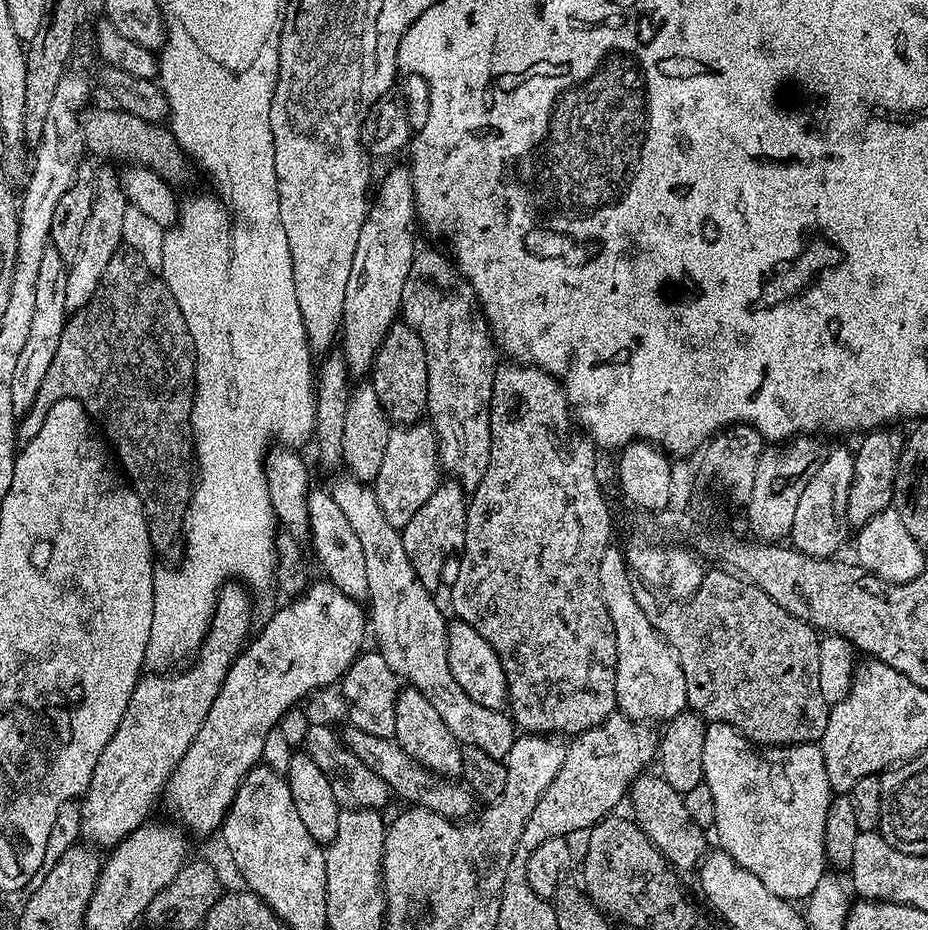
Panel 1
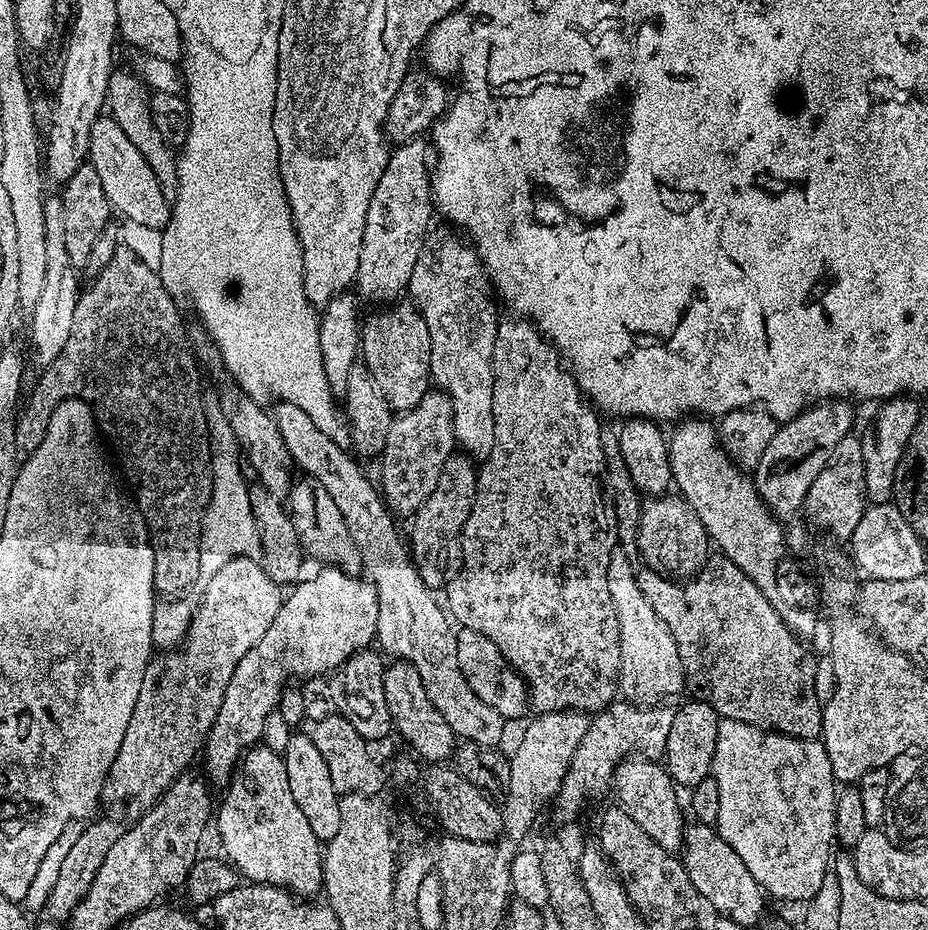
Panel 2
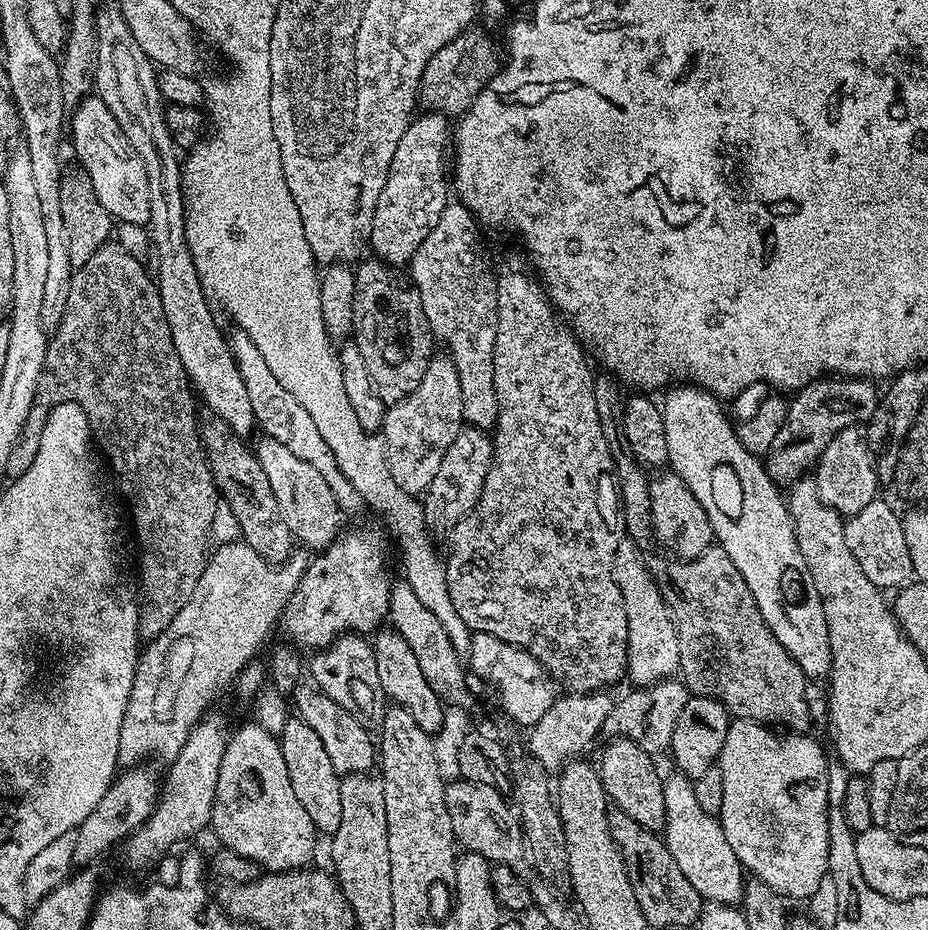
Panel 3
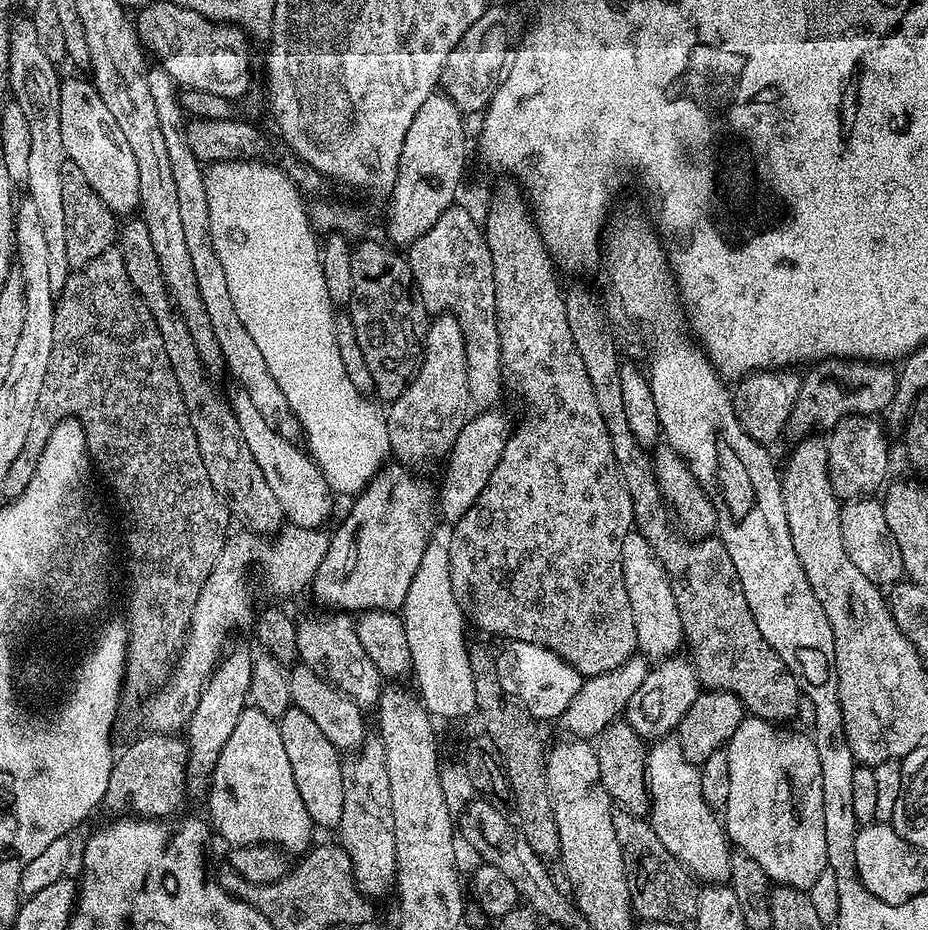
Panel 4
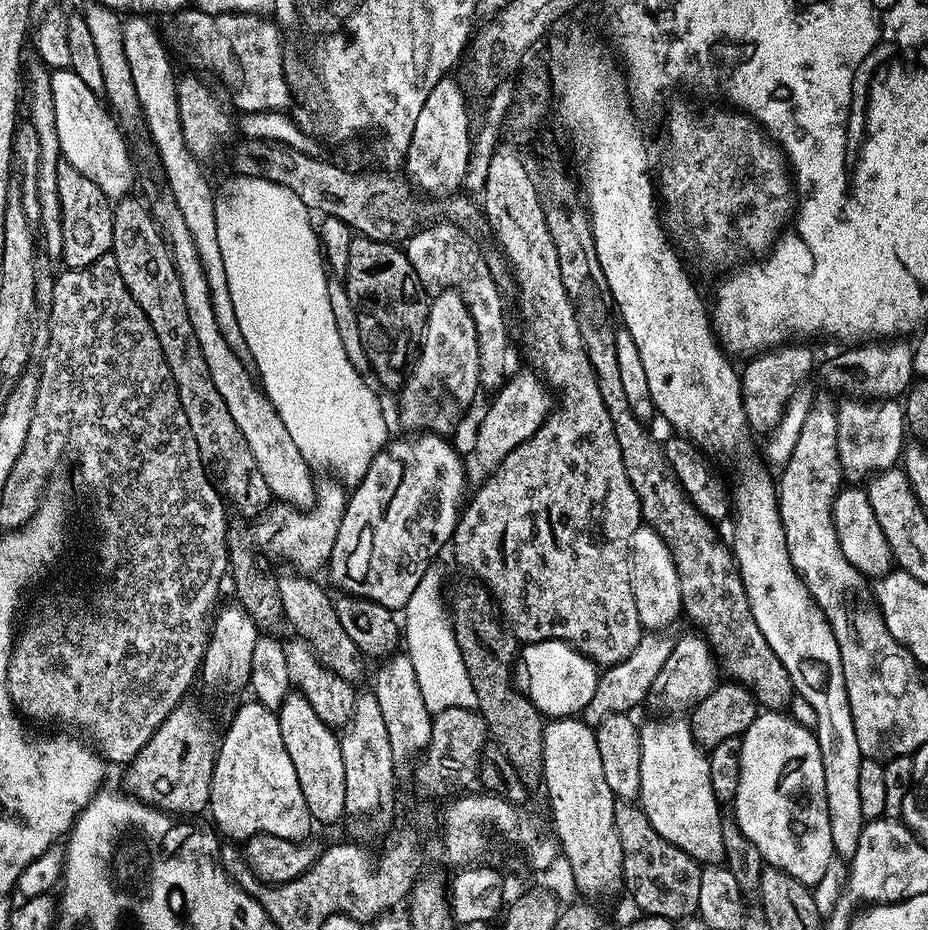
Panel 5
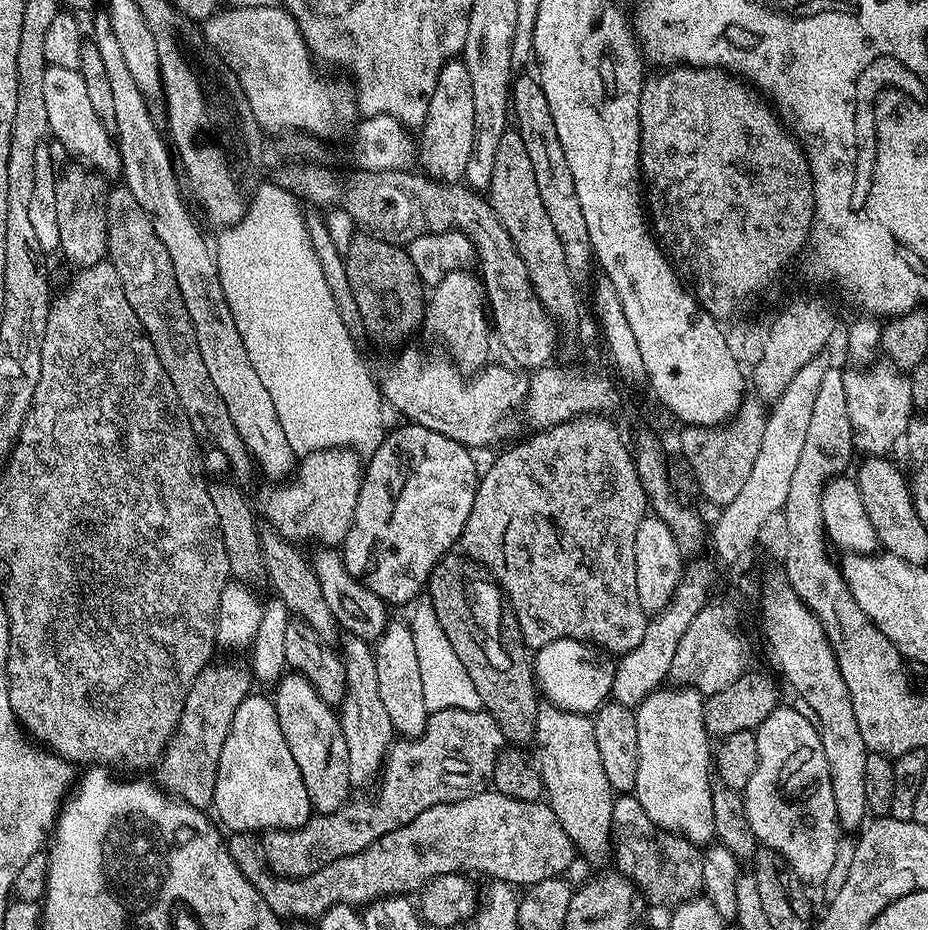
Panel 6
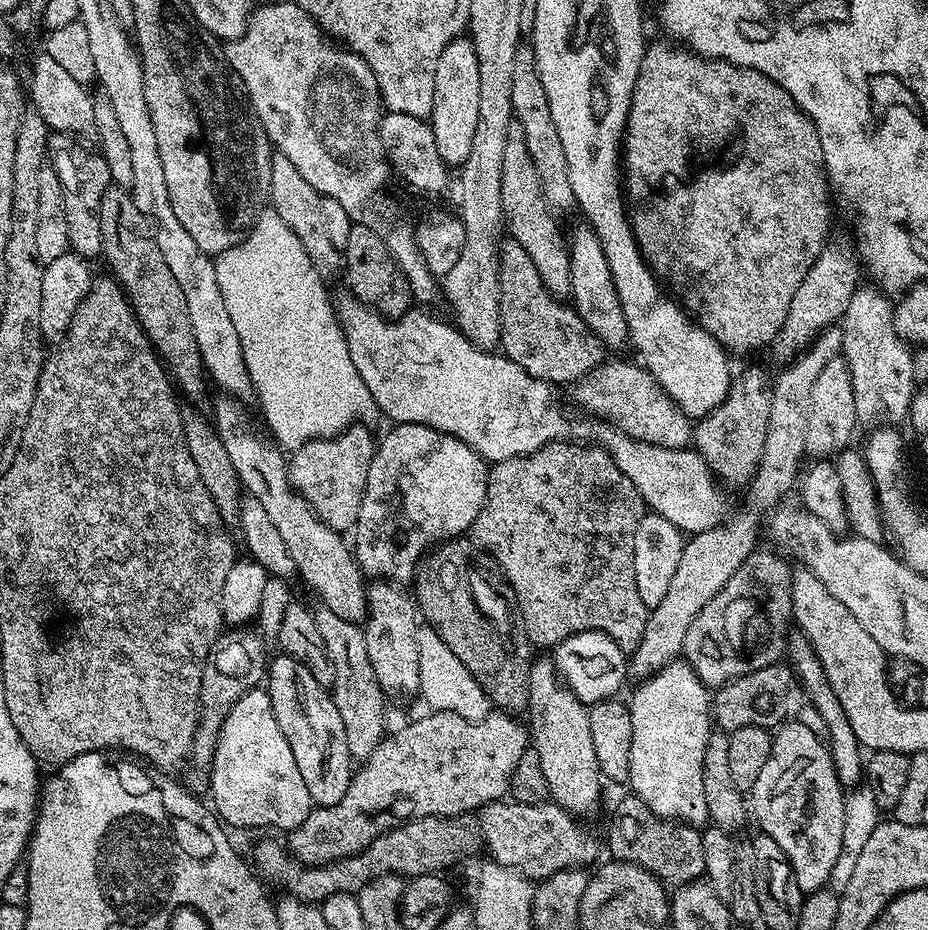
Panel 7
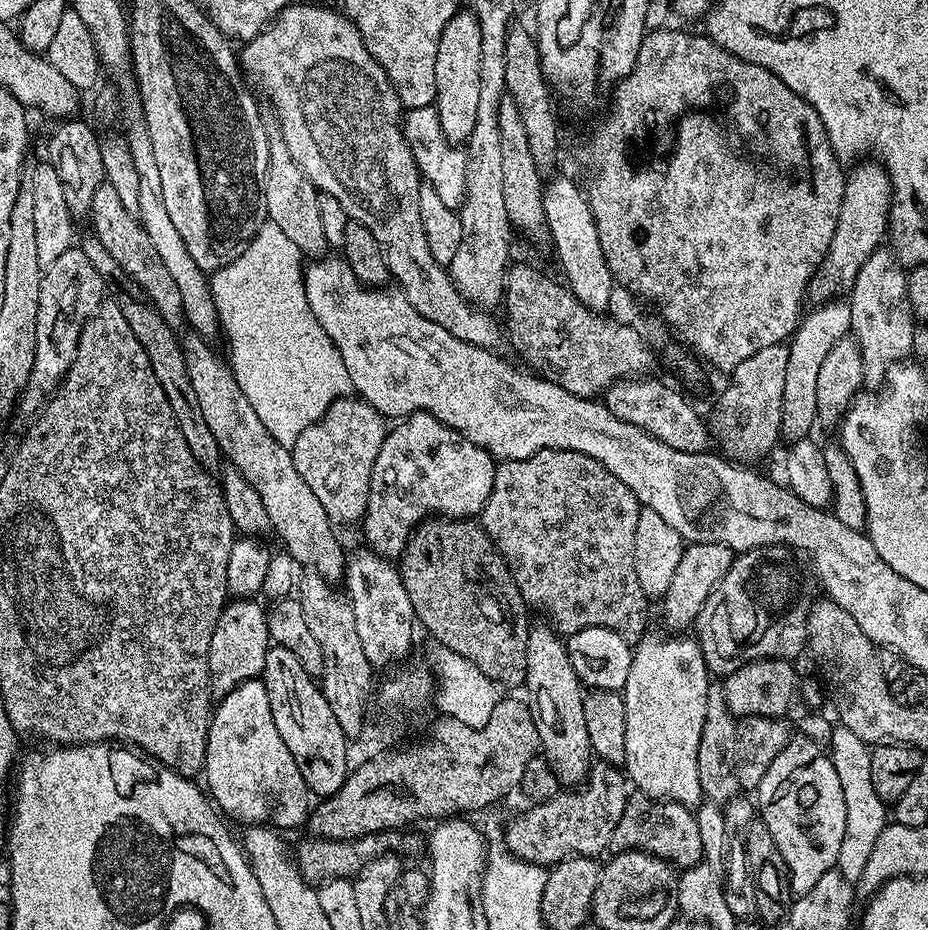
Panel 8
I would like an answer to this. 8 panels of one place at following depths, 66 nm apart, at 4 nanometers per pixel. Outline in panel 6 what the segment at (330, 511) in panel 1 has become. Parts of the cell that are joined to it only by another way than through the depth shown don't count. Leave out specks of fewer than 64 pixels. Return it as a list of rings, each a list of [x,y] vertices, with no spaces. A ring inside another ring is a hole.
[[[100,14],[100,17],[92,24],[92,36],[98,48],[98,54],[102,54],[102,63],[106,66],[106,75],[110,78],[110,87],[114,97],[114,141],[121,156],[122,184],[129,188],[130,193],[138,198],[139,205],[151,218],[154,230],[157,231],[158,238],[166,246],[166,251],[170,254],[171,265],[174,266],[175,281],[182,292],[182,299],[186,304],[187,313],[194,326],[194,333],[197,335],[199,353],[202,354],[203,364],[207,367],[211,381],[214,382],[215,389],[218,390],[219,397],[226,402],[230,419],[237,427],[238,434],[245,443],[246,450],[252,457],[255,465],[261,468],[272,482],[284,482],[295,473],[298,463],[297,449],[290,446],[286,438],[284,424],[278,422],[278,410],[274,410],[274,402],[270,399],[270,394],[266,391],[266,386],[262,386],[262,378],[258,378],[258,373],[254,371],[254,366],[246,354],[246,346],[242,342],[242,334],[238,334],[238,326],[234,326],[234,314],[228,305],[226,294],[222,290],[222,282],[218,274],[216,257],[213,249],[204,241],[204,236],[200,233],[192,216],[184,206],[180,198],[180,186],[176,182],[178,174],[172,170],[174,168],[174,158],[170,153],[169,143],[165,135],[156,126],[156,120],[152,117],[153,109],[150,107],[148,99],[138,90],[137,83],[134,82],[133,75],[126,67],[126,58],[118,47],[118,38],[114,38],[114,30],[110,26],[107,15]]]

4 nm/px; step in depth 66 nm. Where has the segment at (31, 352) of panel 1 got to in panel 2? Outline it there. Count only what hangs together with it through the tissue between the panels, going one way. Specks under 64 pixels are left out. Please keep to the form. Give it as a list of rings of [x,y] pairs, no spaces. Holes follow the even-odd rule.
[[[48,198],[44,201],[44,221],[46,222],[46,278],[43,279],[42,294],[38,302],[30,309],[32,329],[28,336],[32,339],[32,360],[37,369],[43,370],[58,358],[62,346],[70,339],[70,325],[74,323],[74,306],[82,291],[82,284],[76,281],[76,268],[72,265],[72,256],[68,253],[69,237],[64,235],[60,221],[60,201]]]

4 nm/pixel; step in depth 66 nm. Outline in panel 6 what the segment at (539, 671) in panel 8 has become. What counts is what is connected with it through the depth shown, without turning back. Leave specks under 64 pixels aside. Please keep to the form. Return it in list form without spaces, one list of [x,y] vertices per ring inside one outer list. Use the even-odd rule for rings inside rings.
[[[545,703],[538,710],[536,719],[536,739],[534,748],[540,751],[538,767],[540,777],[544,780],[546,803],[554,810],[562,830],[572,840],[577,853],[585,856],[592,864],[600,864],[609,859],[612,847],[612,801],[614,793],[610,782],[606,782],[606,773],[602,767],[602,758],[598,755],[598,742],[594,742],[593,717],[582,712],[571,712],[555,708],[553,704]]]

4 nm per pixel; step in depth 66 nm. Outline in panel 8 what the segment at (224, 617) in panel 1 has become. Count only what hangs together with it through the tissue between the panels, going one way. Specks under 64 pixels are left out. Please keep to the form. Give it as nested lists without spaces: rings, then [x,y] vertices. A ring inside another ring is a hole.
[[[349,394],[333,402],[318,422],[305,424],[302,434],[292,442],[290,451],[294,466],[298,466],[298,474],[302,474],[302,482],[314,490],[328,519],[337,525],[363,521],[374,458],[378,458],[378,450],[382,450],[388,430],[389,425],[381,412],[365,400]]]

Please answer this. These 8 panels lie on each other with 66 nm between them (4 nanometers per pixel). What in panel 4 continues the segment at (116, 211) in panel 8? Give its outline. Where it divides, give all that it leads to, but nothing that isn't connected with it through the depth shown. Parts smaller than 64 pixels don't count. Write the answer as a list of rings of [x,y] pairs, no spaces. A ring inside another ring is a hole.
[[[130,218],[127,219],[125,222],[127,222],[124,226],[121,227],[121,230],[118,234],[118,248],[119,251],[123,254],[123,261],[126,262],[126,272],[130,275],[131,284],[135,286],[136,292],[139,293],[139,295],[143,298],[143,300],[147,304],[147,308],[150,310],[152,314],[154,314],[156,325],[158,326],[159,333],[162,334],[162,340],[163,340],[163,346],[166,347],[166,354],[168,359],[170,359],[171,368],[174,370],[175,378],[178,380],[179,384],[179,390],[182,392],[182,398],[183,401],[186,404],[186,410],[190,414],[190,422],[191,425],[194,428],[194,434],[195,438],[198,441],[198,450],[199,453],[202,454],[202,462],[206,469],[206,474],[210,477],[211,485],[214,486],[215,492],[224,500],[224,503],[226,504],[228,508],[229,515],[236,521],[236,519],[241,523],[239,524],[245,531],[253,532],[256,535],[263,535],[263,536],[272,536],[275,535],[276,532],[280,530],[280,528],[283,527],[284,524],[284,511],[282,510],[282,506],[279,505],[278,498],[275,497],[274,490],[271,489],[269,484],[266,481],[266,476],[262,473],[262,470],[259,469],[258,462],[254,459],[254,454],[250,451],[250,446],[246,443],[246,438],[242,435],[241,426],[238,424],[237,416],[234,415],[232,412],[232,406],[231,403],[224,397],[222,398],[221,394],[216,390],[215,386],[210,382],[209,379],[211,379],[210,374],[207,370],[207,368],[204,366],[203,362],[201,361],[201,356],[198,354],[198,348],[196,347],[193,335],[190,334],[189,327],[186,326],[185,320],[182,319],[179,312],[176,310],[176,308],[173,306],[172,298],[168,292],[168,287],[165,286],[164,279],[162,278],[162,272],[161,272],[161,263],[158,262],[158,256],[154,251],[154,244],[152,243],[150,239],[149,234],[149,227],[146,226],[144,220],[142,218]]]

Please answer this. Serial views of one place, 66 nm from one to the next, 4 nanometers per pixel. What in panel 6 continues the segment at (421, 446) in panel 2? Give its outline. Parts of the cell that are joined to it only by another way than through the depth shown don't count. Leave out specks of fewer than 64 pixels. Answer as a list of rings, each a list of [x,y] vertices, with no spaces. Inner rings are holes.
[[[461,270],[459,272],[448,272],[442,282],[431,285],[426,296],[424,305],[425,329],[429,328],[442,343],[445,344],[447,355],[453,364],[465,374],[479,372],[481,368],[489,363],[488,357],[488,336],[490,340],[490,313],[486,307],[486,297],[481,277],[472,270]]]

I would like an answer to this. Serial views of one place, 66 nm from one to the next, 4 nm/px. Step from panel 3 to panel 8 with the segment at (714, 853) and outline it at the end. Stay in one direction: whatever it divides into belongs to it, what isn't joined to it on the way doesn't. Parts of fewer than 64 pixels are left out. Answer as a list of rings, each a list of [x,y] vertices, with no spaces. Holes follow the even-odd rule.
[[[682,634],[664,635],[668,636],[645,635],[643,639],[635,645],[632,653],[630,674],[626,674],[626,686],[622,690],[624,705],[626,706],[626,758],[624,759],[622,768],[626,773],[627,779],[631,781],[635,787],[637,784],[637,786],[640,787],[637,789],[639,789],[643,795],[650,796],[654,800],[673,800],[679,804],[686,805],[688,808],[695,809],[697,805],[701,803],[702,797],[704,796],[702,782],[698,782],[698,738],[702,734],[702,722],[706,722],[706,694],[708,693],[708,685],[710,683],[710,673],[706,662],[702,658],[702,652],[695,638],[691,635],[678,636]]]

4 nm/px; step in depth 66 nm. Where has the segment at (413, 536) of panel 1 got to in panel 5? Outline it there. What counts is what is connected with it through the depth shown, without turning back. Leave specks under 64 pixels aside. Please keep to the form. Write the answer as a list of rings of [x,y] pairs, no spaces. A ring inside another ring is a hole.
[[[525,366],[521,372],[513,371],[504,384],[495,393],[492,405],[484,412],[480,425],[476,428],[476,437],[472,440],[472,449],[466,452],[464,474],[467,483],[479,486],[487,482],[500,469],[500,464],[522,442],[530,439],[546,422],[554,410],[554,393],[544,383],[539,372]]]

